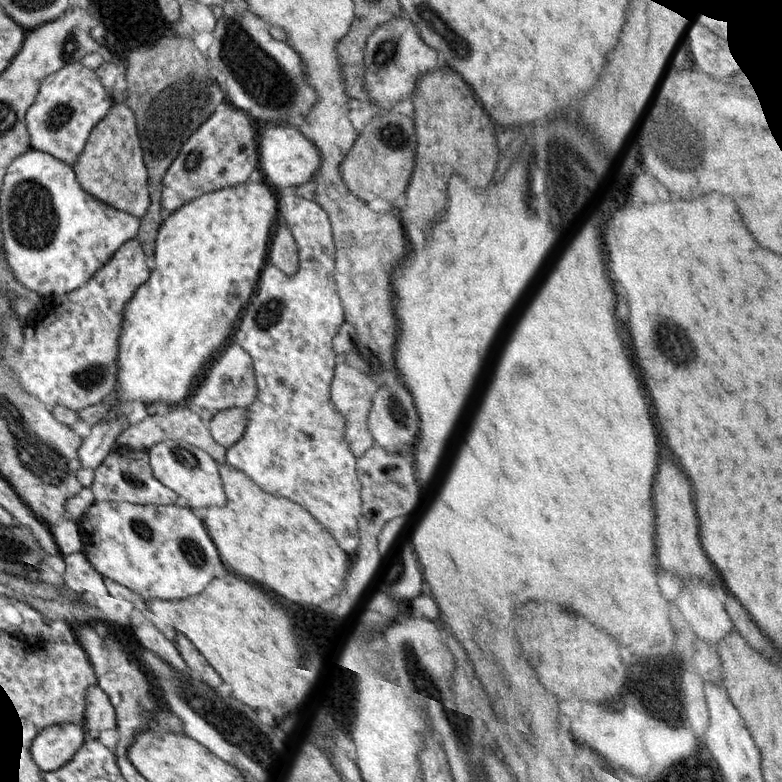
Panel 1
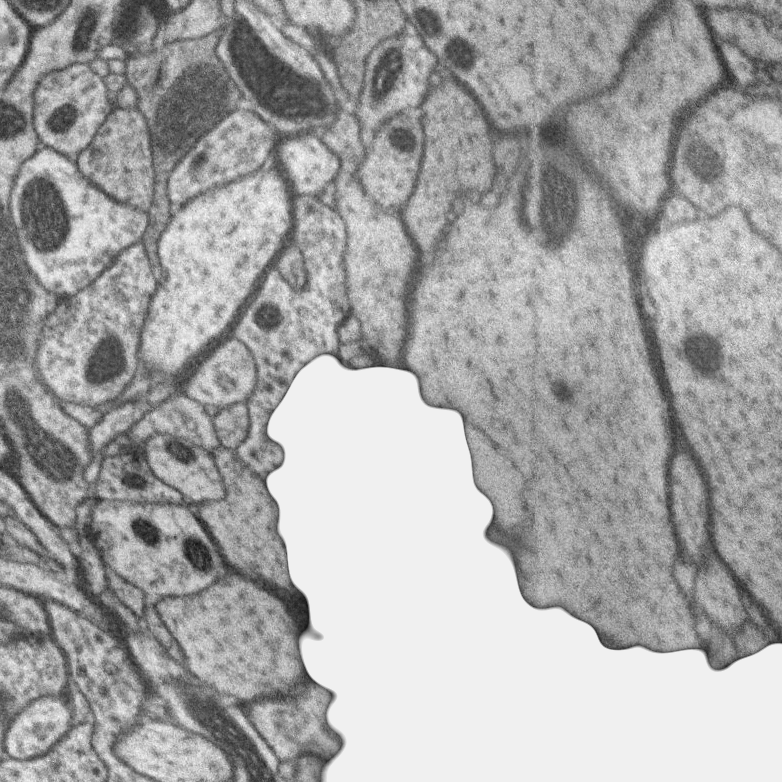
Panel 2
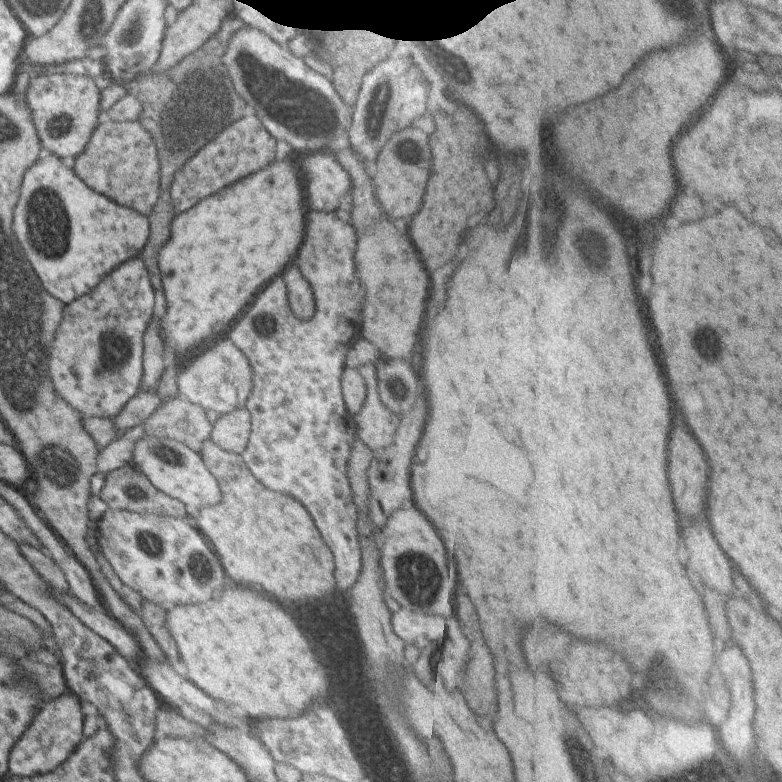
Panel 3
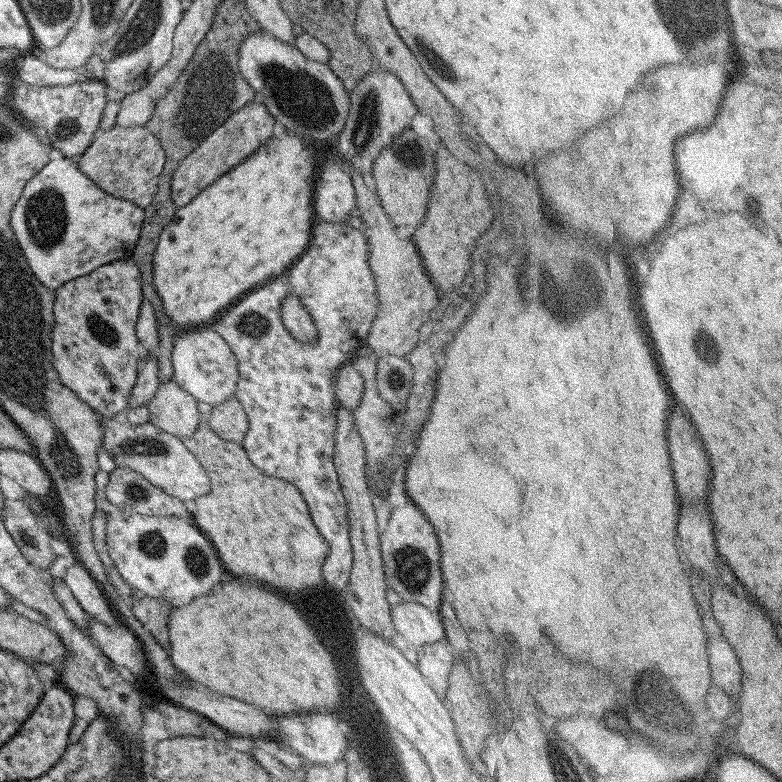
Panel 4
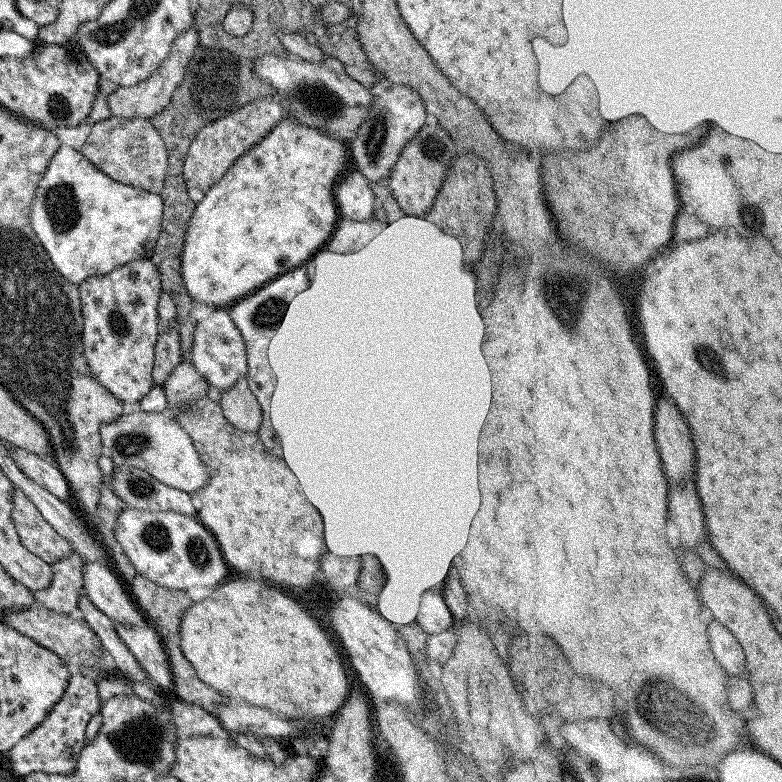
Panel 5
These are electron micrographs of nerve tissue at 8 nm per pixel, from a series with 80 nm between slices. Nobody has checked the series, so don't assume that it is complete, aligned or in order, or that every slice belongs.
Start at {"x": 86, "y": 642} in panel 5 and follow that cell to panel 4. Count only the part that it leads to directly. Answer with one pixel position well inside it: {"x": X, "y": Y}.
{"x": 5, "y": 629}

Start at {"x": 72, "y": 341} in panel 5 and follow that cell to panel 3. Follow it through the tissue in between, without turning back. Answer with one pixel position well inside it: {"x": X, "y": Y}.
{"x": 5, "y": 324}

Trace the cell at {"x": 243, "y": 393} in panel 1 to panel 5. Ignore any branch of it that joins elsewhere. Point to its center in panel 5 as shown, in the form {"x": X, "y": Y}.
{"x": 218, "y": 353}

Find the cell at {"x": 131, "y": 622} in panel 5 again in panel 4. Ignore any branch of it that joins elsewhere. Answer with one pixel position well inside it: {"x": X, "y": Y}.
{"x": 83, "y": 587}

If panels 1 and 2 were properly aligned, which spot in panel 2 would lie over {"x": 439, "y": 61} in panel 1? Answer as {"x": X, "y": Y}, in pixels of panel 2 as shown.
{"x": 441, "y": 60}

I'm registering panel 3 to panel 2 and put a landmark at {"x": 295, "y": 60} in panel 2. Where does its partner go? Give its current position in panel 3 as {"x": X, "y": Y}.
{"x": 294, "y": 70}

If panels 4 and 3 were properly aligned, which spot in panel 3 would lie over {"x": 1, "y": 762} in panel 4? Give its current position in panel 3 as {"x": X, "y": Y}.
{"x": 19, "y": 762}

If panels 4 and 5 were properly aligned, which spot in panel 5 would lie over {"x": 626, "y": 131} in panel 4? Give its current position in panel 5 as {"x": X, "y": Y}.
{"x": 624, "y": 142}

